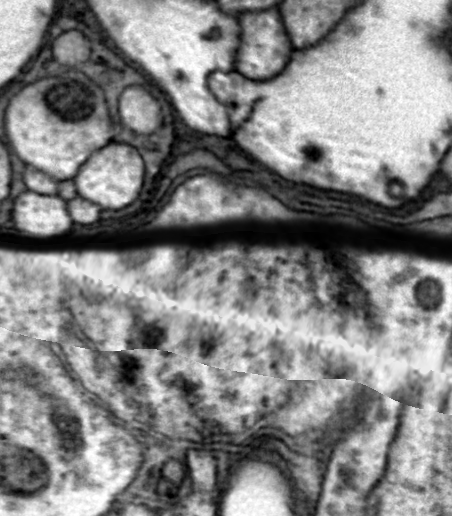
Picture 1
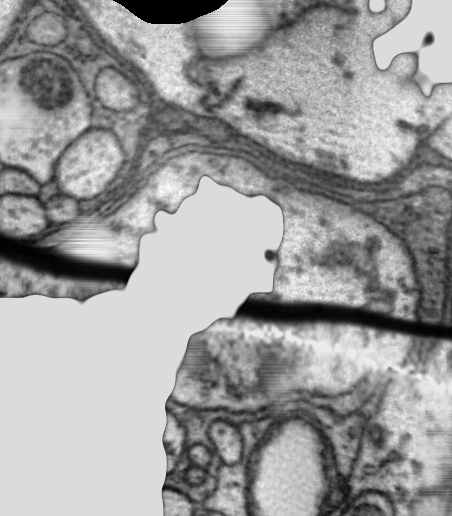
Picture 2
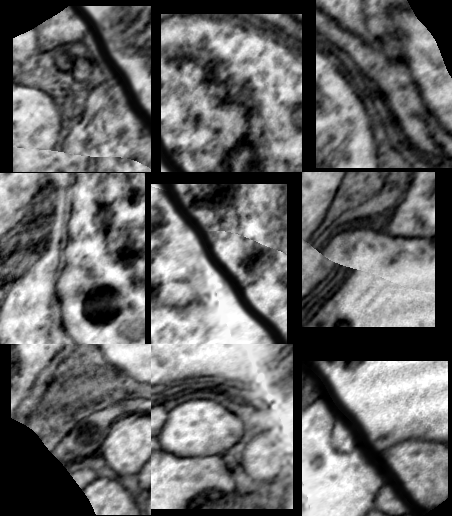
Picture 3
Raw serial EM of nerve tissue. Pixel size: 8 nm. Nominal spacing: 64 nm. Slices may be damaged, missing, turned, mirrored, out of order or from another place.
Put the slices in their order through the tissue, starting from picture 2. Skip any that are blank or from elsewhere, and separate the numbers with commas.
2, 1, 3

